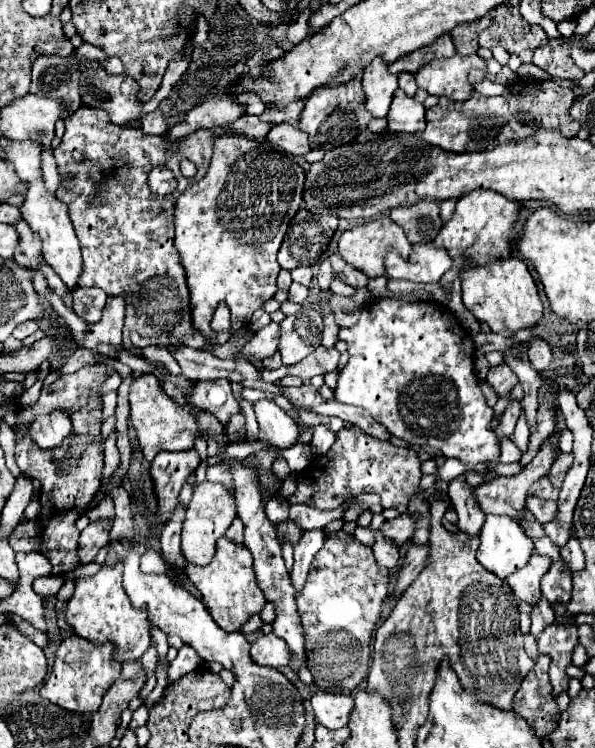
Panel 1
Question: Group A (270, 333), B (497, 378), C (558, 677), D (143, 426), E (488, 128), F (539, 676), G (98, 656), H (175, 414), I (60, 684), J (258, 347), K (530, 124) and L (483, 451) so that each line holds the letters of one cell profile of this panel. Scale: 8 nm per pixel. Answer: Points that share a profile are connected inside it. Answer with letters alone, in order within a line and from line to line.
A J
B
C
D H
E K
F
G I
L

